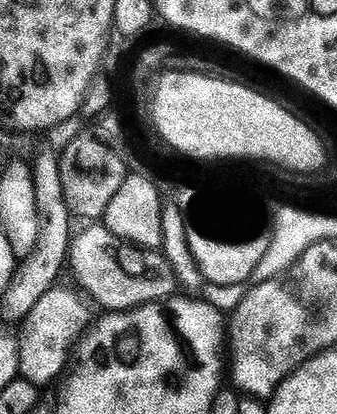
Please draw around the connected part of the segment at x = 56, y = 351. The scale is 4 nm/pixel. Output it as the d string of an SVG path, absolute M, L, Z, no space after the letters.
M62 287L48 290L39 299L38 304L23 318L24 325L18 334L16 367L20 369L18 373L21 378L36 386L46 387L65 372L72 351L72 337L77 338L78 329L86 323L85 309L83 301L76 294Z

